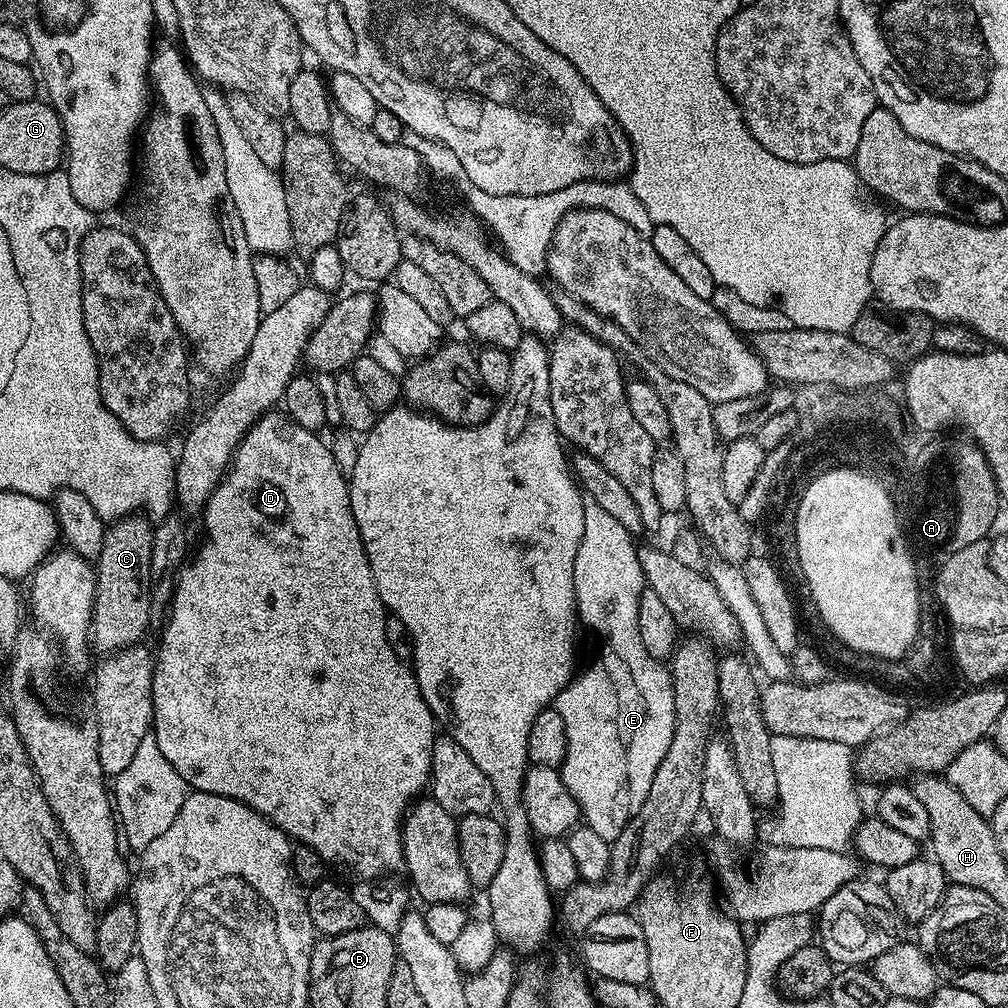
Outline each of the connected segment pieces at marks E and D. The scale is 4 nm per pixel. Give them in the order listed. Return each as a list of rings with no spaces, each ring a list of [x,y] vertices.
[[[584,496],[582,542],[574,558],[576,612],[583,627],[585,624],[600,635],[600,649],[588,668],[581,667],[554,701],[556,712],[562,714],[562,722],[566,722],[568,738],[566,758],[558,771],[566,790],[570,790],[578,802],[583,823],[609,842],[618,838],[628,819],[638,814],[642,802],[646,802],[650,782],[654,782],[658,762],[662,762],[664,751],[670,746],[676,725],[671,671],[648,653],[646,646],[642,646],[642,634],[638,634],[638,602],[646,591],[646,581],[638,562],[637,543],[632,540],[633,533],[628,532],[618,518],[606,514],[594,498]]]
[[[265,414],[249,428],[248,432],[240,440],[240,445],[232,453],[232,463],[220,485],[214,490],[214,494],[208,500],[202,509],[204,516],[204,532],[208,537],[204,540],[204,545],[200,549],[195,549],[194,555],[190,562],[181,567],[180,575],[176,577],[176,589],[172,592],[172,602],[166,613],[166,619],[163,621],[164,633],[160,636],[160,649],[155,649],[154,663],[152,666],[152,730],[151,735],[155,736],[158,742],[158,750],[166,757],[166,762],[182,774],[189,789],[197,792],[209,792],[218,794],[226,798],[234,798],[246,806],[250,806],[259,816],[264,816],[278,830],[282,830],[288,835],[289,840],[296,844],[305,844],[310,846],[319,854],[325,862],[325,865],[340,864],[344,871],[343,879],[346,881],[346,887],[352,893],[354,902],[362,906],[367,923],[374,928],[380,928],[384,932],[395,933],[396,927],[402,922],[405,912],[409,911],[408,896],[410,897],[410,881],[407,877],[408,867],[404,861],[404,843],[402,842],[402,829],[404,827],[404,818],[408,815],[408,809],[412,807],[414,801],[421,795],[420,792],[429,787],[430,777],[432,775],[432,747],[438,735],[438,721],[433,716],[430,706],[422,698],[422,690],[416,681],[416,673],[405,661],[390,650],[390,642],[386,642],[386,630],[384,621],[386,619],[386,609],[384,603],[380,601],[378,590],[374,586],[374,574],[370,570],[370,562],[366,558],[364,543],[360,537],[358,526],[354,522],[354,514],[350,507],[350,498],[348,497],[348,480],[346,472],[340,469],[340,464],[336,461],[336,456],[323,444],[317,433],[306,430],[302,426],[295,424],[293,420],[288,419],[287,415]]]

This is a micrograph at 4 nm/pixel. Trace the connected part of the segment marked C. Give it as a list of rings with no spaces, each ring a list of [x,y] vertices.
[[[140,514],[124,516],[120,520],[107,525],[102,550],[94,564],[96,569],[96,597],[92,607],[92,631],[90,633],[91,647],[95,651],[97,648],[100,654],[120,652],[124,648],[139,645],[143,641],[140,639],[143,638],[148,624],[153,623],[150,614],[150,590],[152,589],[150,558],[153,527],[153,521]]]

